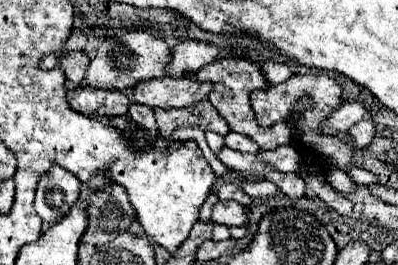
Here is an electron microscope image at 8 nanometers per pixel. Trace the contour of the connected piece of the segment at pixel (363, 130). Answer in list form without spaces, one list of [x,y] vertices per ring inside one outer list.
[[[369,112],[365,114],[365,118],[363,118],[359,124],[355,124],[355,126],[349,128],[349,138],[351,138],[353,146],[357,146],[357,148],[369,146],[371,140],[375,138],[375,134],[377,134],[375,122],[373,122],[373,118],[371,118]]]

